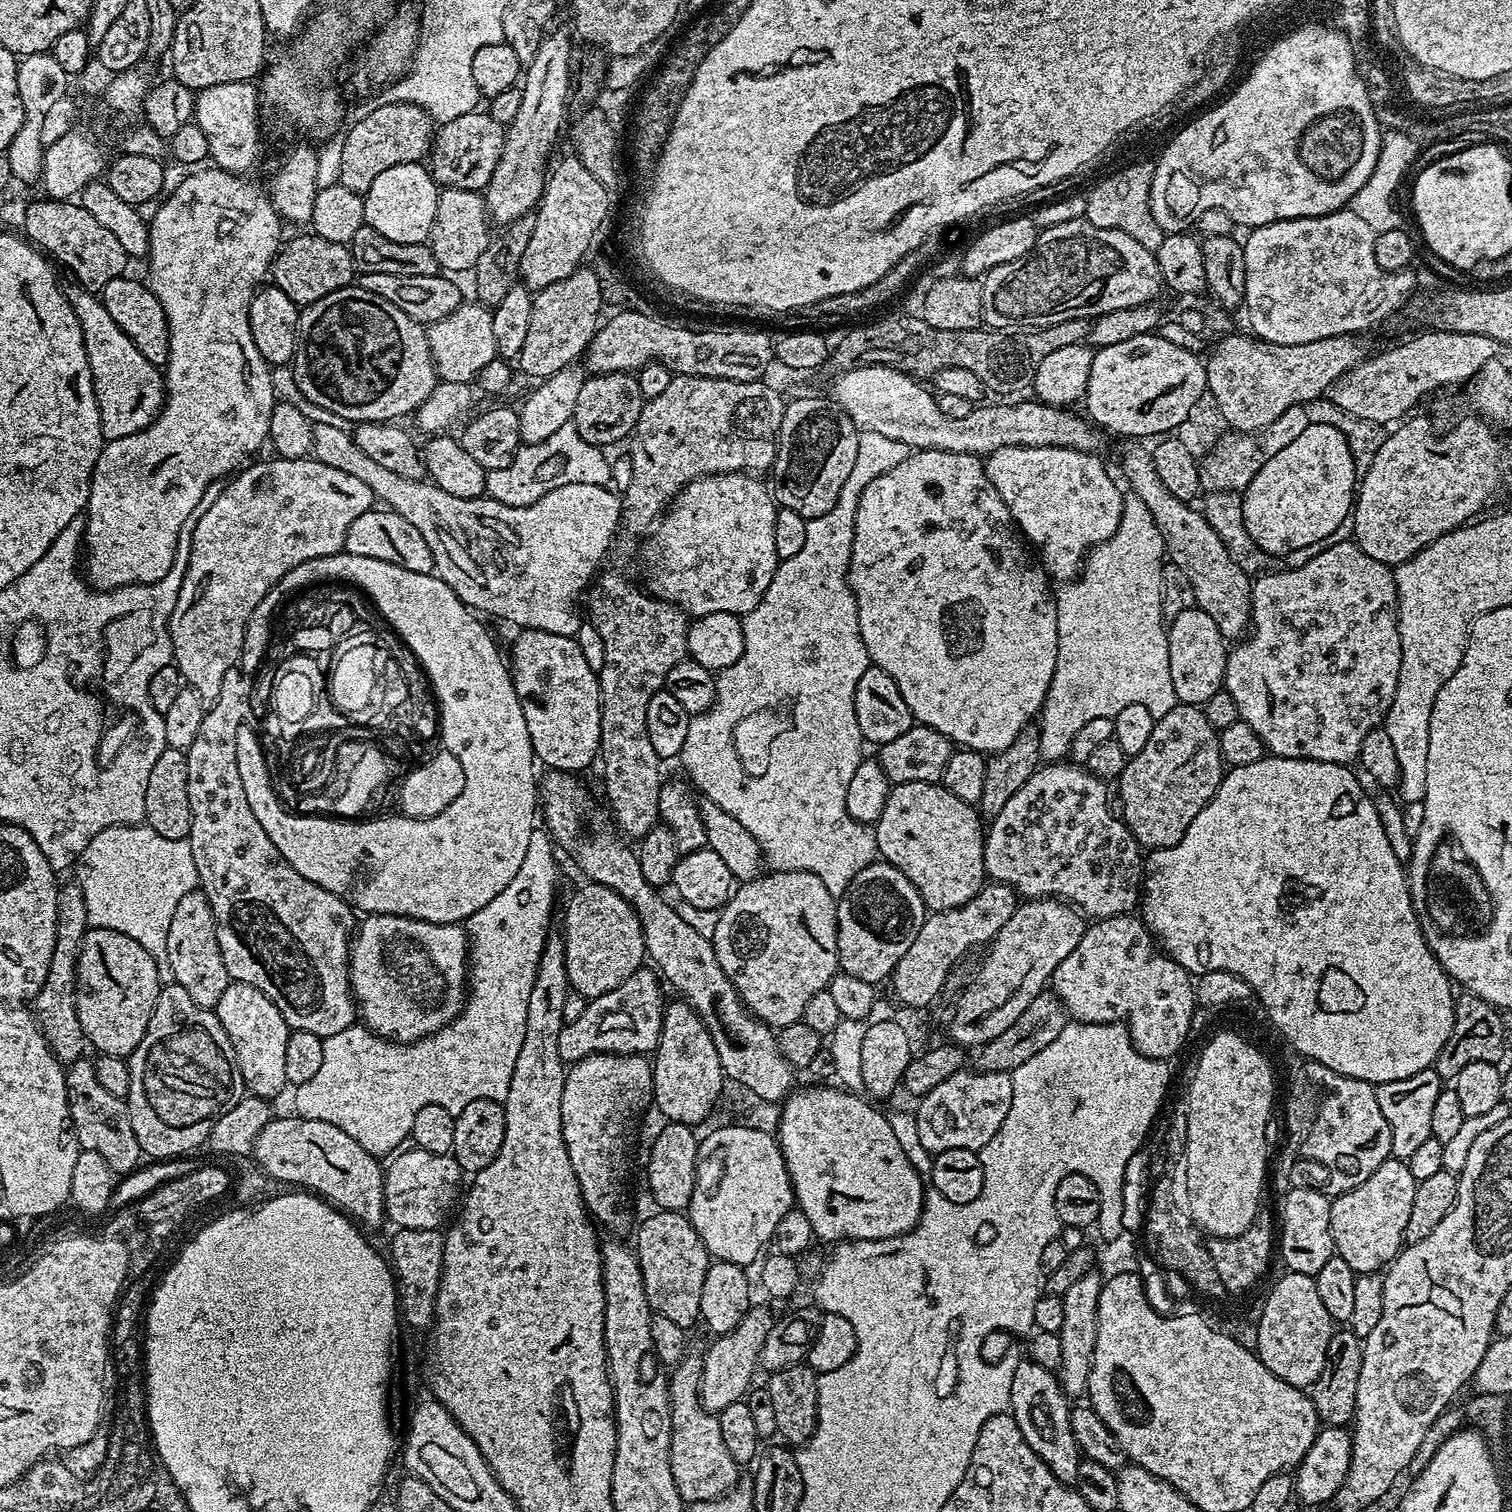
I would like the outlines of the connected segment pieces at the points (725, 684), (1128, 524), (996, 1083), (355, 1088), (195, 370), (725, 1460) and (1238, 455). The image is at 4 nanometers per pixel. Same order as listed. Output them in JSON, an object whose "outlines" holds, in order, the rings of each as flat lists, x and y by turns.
{"outlines":[[[861,431,858,438,858,458,854,458,854,470,850,470,850,478,846,478,846,486,842,486,842,494,838,494,838,502,826,514,818,514,818,518,808,521,806,526,806,542,802,550,794,554,794,558,786,558,779,561,776,573,766,590,764,600,754,606,742,617,744,622,744,649,736,662,726,666,716,676,716,696,712,699,712,707,704,712,697,712,692,716,690,730,686,730,686,742,682,745,678,760,684,763,687,779,697,789,704,791,703,795,714,801,721,810,738,818,750,834,760,844,761,853,765,857,773,856,781,869,797,868,806,870,810,874,818,874,822,882,826,882,826,890,834,897,841,897,844,891,854,882,854,878,861,870,877,859,876,834,869,825,860,824,852,820,846,810,846,790,850,787,850,778,854,778,854,770,858,770,861,760,865,759,866,741,862,730,858,730,858,714,854,714,854,690,858,686,858,678,870,667,868,651,862,642,862,634,858,630,858,606,852,593,852,587,848,585,848,563,854,546,854,526,858,514,858,502,862,498,862,490,874,482,874,478,881,476,886,470,898,466,910,455,910,449,902,442,896,442,894,438,888,438,886,434,877,432]],[[1128,494,1124,498,1122,518,1118,522,1118,530,1104,543,1096,545,1089,551,1083,565,1082,574,1077,575,1071,582,1065,583,1061,592,1056,596,1056,613,1058,614,1058,662,1054,666,1054,678,1050,682,1050,690,1044,699,1044,707,1038,717,1038,731,1040,735,1040,759,1044,762,1060,762,1069,755,1074,738,1078,730,1086,722,1098,718,1101,714,1114,714,1122,710,1122,706,1141,704,1146,706,1156,716,1166,714,1178,703,1174,694,1174,682,1170,678,1170,650,1168,649,1168,630,1164,619,1162,606,1162,570,1166,563,1166,549,1164,539,1154,522,1154,514,1146,508,1146,502,1142,498]],[[968,1071,955,1072,950,1078,946,1078,946,1082,938,1082,938,1086,934,1086,934,1090,930,1090,919,1101,920,1109,915,1109,918,1137,922,1140,922,1146,931,1154,946,1150,983,1150,986,1142,990,1142,990,1138,998,1134,998,1126,1002,1126,1006,1113,1010,1111,1010,1098,1014,1094,1014,1086,1009,1073]],[[543,827,533,828,526,858,522,858,522,866,518,874,514,874,510,886,506,886,494,902,486,902,482,910,467,920,470,987,466,992,464,1011,451,1024,413,1044,386,1040,367,1026,353,1026,333,1036,323,1037,322,1066,310,1082,294,1088,295,1115,306,1120,330,1122,330,1126,346,1130,346,1134,350,1134,362,1150,384,1158,387,1152,395,1153,401,1147,399,1144,409,1139,414,1116,422,1106,442,1106,456,1117,470,1106,470,1102,504,1101,510,1090,510,1078,514,1078,514,1062,518,1062,518,1050,522,1050,522,1038,526,1034,526,1002,530,1002,530,990,534,986,538,962,550,931,548,923,552,920,552,903,556,900,556,883,560,880,555,850,551,835]],[[204,166,199,170,189,172,192,173,177,186,176,192,170,193,171,191,169,191,163,197,159,210,148,224,149,246,146,255,148,276,146,275,146,283,154,294,154,298,158,298,158,302,162,302,162,310,166,314,166,322,168,323,168,341,170,342,168,362,162,368,166,393,164,404,148,428,138,430,134,434,126,434,124,438,107,441,104,447,100,449,100,457,92,471,90,498,84,520,83,547,86,551,82,556,82,564,86,569,88,583,101,590,120,588,123,584,158,582,158,578,162,578,168,573,174,562,174,554,178,546,178,534,197,513,198,507,196,508,196,506,200,499,202,499,201,502,205,499,204,491,215,480,221,479,220,481,223,481,229,474,235,473,238,466,252,458,247,458,247,456,252,456,260,447,265,447,270,430,270,414,278,402,276,391,272,385,272,368,262,358,262,354,258,354,258,346,254,346,254,334,250,334,248,307,254,298,256,289,265,283,272,267,272,261,275,260,277,251,281,247,280,227,282,227,282,221,280,213,272,205,271,195,265,189,263,192,258,185,251,184,248,178,243,175,235,172,224,172,215,166]],[[685,1355,679,1364,671,1369,668,1381,668,1397,672,1403,672,1441,670,1442,670,1474,674,1474,674,1486,678,1486,678,1494,685,1505,707,1500,719,1500,730,1489,736,1487,741,1479,741,1469,730,1458,722,1439,722,1430,718,1426,718,1415,707,1412,700,1401,700,1383,702,1382,703,1355]],[[1295,404,1284,410,1281,417,1276,418,1274,422,1270,422,1268,426,1255,432,1226,430,1209,453,1201,457,1201,491,1206,494,1209,492,1244,491,1258,470,1270,458,1274,458,1274,455,1278,454,1283,446,1288,446,1290,442,1294,442,1309,424,1311,422,1306,415,1304,404]]]}

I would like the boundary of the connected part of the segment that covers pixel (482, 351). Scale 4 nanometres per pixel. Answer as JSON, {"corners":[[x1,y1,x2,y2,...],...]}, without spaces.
{"corners":[[462,302,444,319,427,325,430,354,436,364,436,375,440,380,463,384,475,381,478,372,491,359,497,357,491,311,479,302,471,303]]}

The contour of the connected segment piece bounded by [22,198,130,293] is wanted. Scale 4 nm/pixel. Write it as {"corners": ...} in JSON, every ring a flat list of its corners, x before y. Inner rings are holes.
{"corners":[[41,199,27,205,23,235,53,261,61,260,76,275,75,283,79,287,99,293,106,282,125,275,124,267,130,263,128,253,89,210,71,199]]}

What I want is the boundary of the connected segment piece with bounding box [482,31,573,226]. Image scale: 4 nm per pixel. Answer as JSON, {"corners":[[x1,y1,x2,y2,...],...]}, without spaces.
{"corners":[[549,31,538,46,538,54,534,54,532,61,523,69,520,88,522,106,518,106,518,114,514,114,514,122,506,126,504,145,498,164,494,166,488,187,482,193,488,215,495,223,497,220,497,225,507,226,518,217,529,215,539,205,540,197,544,194,544,182,550,175,548,155,552,152,552,143,560,134,560,126,564,120,564,107,568,104,568,70,572,66,573,40,573,37,569,36,564,32]]}

